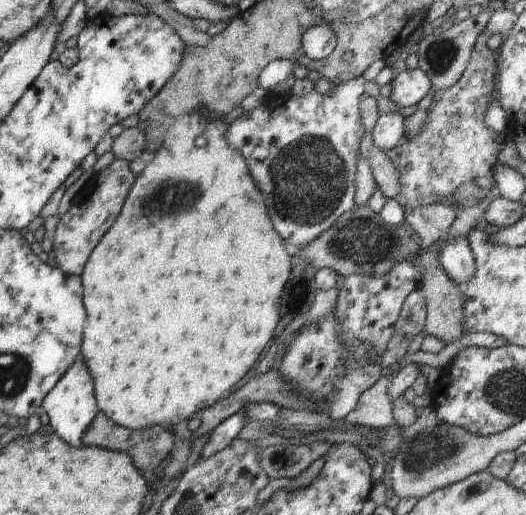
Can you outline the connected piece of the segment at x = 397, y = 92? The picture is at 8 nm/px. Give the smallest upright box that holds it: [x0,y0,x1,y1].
[391,68,432,107]

